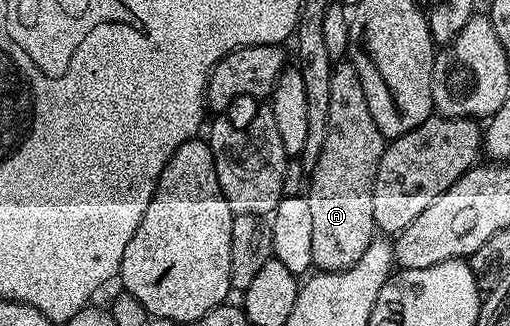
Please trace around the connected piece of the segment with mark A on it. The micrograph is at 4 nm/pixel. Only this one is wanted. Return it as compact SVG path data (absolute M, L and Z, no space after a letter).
M348 61L337 64L331 82L328 132L306 189L312 216L315 268L342 271L358 261L373 242L376 228L372 217L372 189L385 144L386 138L372 117L353 64Z

